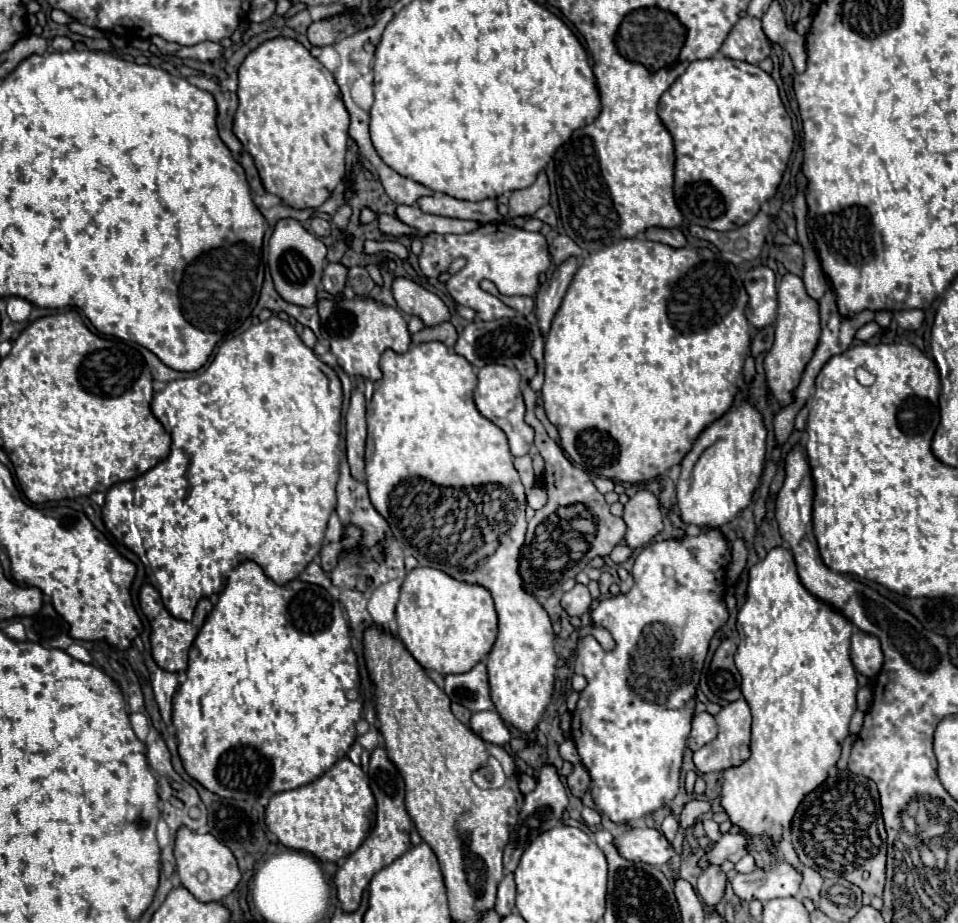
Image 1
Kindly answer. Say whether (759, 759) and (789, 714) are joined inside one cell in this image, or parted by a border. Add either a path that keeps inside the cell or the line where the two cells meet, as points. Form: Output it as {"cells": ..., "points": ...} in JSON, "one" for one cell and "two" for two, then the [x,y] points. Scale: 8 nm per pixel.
{"cells":"one","points":[[779,741]]}

